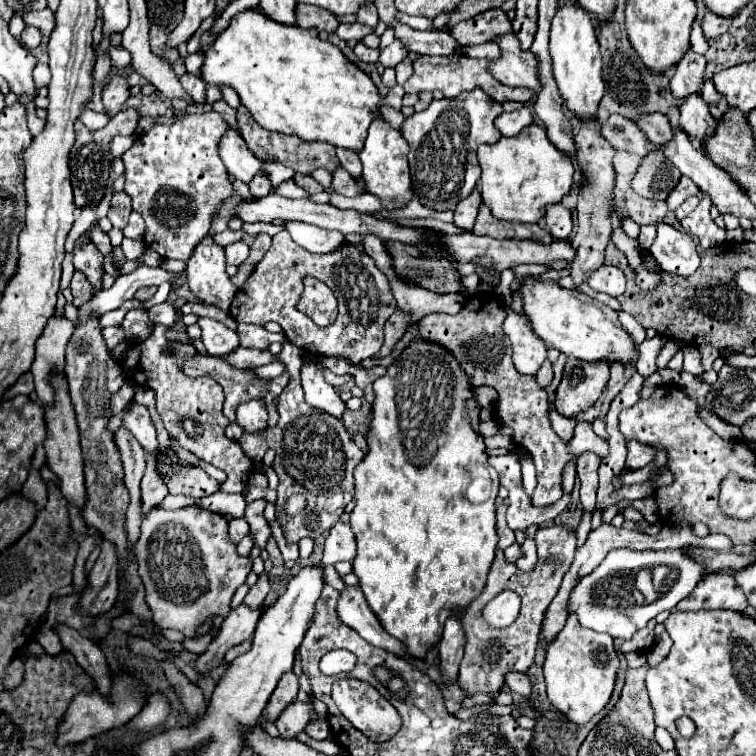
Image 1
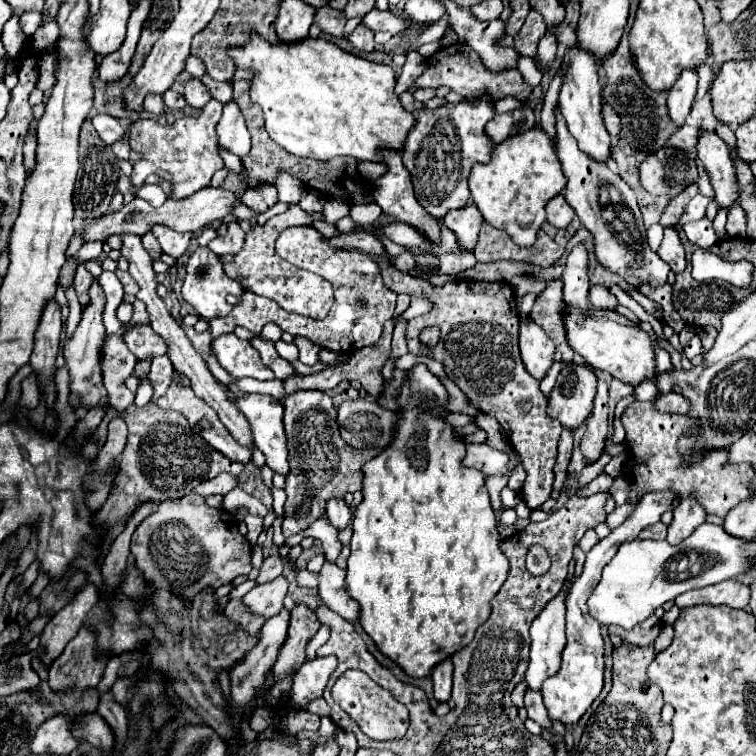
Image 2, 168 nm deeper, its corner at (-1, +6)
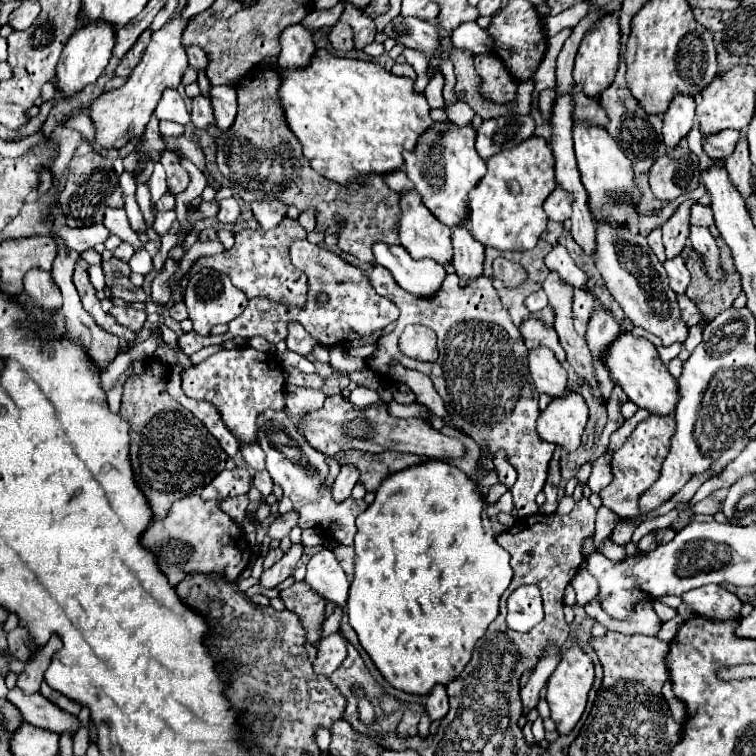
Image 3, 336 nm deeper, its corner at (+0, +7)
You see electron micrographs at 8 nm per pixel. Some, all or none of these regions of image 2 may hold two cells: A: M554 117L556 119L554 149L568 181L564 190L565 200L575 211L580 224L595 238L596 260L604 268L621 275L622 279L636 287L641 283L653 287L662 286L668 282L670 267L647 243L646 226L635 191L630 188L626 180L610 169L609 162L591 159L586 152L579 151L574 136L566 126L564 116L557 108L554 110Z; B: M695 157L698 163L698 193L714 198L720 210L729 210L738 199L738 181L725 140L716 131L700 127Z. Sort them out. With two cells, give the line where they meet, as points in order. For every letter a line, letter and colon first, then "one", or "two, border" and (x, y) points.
A: one
B: two, border (698, 163), (707, 173), (711, 188), (715, 193), (714, 197)

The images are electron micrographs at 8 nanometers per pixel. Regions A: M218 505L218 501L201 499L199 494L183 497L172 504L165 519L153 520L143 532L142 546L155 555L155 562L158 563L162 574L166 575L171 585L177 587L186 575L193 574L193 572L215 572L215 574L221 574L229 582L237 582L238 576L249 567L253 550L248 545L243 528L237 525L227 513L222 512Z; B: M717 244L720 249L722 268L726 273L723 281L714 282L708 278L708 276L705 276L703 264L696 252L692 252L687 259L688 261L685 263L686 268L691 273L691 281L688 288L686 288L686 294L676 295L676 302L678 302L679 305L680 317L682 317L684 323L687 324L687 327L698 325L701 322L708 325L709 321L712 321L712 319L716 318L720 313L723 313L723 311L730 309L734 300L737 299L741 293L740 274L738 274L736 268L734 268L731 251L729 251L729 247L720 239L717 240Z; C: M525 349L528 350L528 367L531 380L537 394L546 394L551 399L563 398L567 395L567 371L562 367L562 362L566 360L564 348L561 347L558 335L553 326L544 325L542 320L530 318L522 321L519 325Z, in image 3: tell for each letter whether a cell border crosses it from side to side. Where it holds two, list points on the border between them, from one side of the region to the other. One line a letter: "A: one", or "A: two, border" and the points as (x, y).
A: one
B: two, border (686, 294), (697, 308), (708, 321)
C: two, border (529, 352), (537, 346), (546, 346), (560, 364)

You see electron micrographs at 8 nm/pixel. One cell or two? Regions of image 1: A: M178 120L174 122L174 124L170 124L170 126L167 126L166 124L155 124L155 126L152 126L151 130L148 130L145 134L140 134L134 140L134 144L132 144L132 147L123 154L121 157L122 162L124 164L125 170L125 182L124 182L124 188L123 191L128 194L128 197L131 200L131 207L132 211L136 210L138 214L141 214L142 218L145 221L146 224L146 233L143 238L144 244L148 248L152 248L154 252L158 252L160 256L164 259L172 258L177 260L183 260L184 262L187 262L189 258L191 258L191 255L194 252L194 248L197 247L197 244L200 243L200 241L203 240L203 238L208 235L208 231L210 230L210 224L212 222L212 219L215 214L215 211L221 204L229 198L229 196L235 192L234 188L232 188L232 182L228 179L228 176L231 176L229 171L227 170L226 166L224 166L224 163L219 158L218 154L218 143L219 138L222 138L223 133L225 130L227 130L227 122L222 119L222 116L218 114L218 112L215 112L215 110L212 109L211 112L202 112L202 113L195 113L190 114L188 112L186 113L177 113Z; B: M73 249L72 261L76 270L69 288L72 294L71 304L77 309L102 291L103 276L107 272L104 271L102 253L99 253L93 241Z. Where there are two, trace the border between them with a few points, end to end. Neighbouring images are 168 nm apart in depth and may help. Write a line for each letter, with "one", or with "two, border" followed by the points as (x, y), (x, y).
A: one
B: two, border (76, 270), (78, 269), (83, 273), (90, 284), (90, 290), (93, 294)

